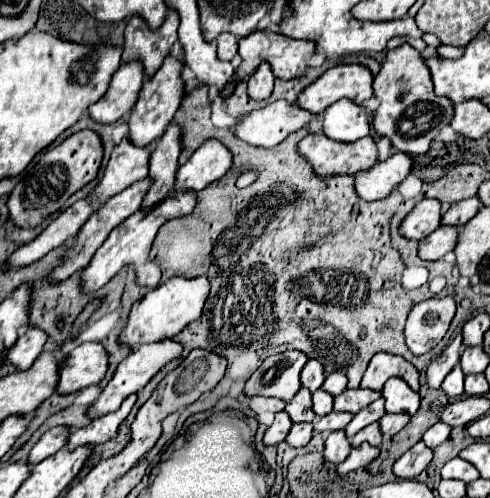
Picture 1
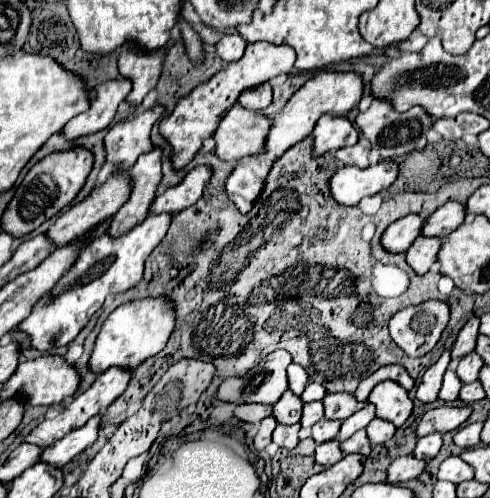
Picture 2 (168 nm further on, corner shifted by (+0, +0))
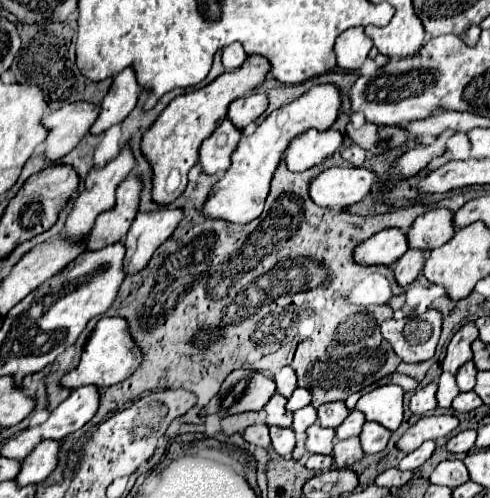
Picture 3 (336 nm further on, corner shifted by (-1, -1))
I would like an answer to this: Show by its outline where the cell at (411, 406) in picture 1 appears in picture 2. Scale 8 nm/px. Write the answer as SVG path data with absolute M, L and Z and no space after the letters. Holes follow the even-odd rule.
M381 382L377 384L367 402L375 404L375 414L397 428L405 424L405 420L411 416L413 410L413 400L407 396L407 392L397 384L397 382Z

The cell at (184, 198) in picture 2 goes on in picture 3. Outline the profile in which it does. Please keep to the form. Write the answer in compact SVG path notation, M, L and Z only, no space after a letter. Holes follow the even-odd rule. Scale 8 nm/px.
M164 209L164 211L142 211L126 239L126 259L124 259L124 271L126 275L140 271L146 267L152 253L174 233L174 229L180 225L182 211L180 209Z

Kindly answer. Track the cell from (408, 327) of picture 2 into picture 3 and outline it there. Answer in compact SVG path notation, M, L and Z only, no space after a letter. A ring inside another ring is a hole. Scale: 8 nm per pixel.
M428 309L428 313L420 317L388 319L380 327L384 339L402 361L420 363L434 357L440 339L442 313L438 309Z

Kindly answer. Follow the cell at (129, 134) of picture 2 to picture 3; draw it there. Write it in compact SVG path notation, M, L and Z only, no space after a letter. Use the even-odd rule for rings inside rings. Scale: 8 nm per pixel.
M124 145L122 151L120 151L108 165L90 169L90 173L88 173L88 177L86 177L86 189L76 197L74 209L72 209L72 213L70 213L68 219L66 219L62 237L66 237L66 239L82 239L82 237L86 237L88 231L92 229L92 223L96 221L96 217L98 217L102 211L108 211L108 209L114 205L114 191L116 191L118 183L124 181L126 175L128 175L134 167L136 167L136 157L134 157L130 145Z

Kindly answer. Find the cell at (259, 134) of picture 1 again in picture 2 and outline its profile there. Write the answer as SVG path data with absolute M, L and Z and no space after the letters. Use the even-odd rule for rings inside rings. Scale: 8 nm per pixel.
M235 104L223 116L213 134L217 158L225 162L237 162L239 158L257 154L263 148L267 126L271 126L267 116Z

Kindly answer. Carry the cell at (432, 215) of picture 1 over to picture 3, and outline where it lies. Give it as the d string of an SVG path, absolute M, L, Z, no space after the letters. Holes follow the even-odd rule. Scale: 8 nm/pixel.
M398 227L384 229L356 247L356 261L362 265L392 265L408 251L408 235Z

